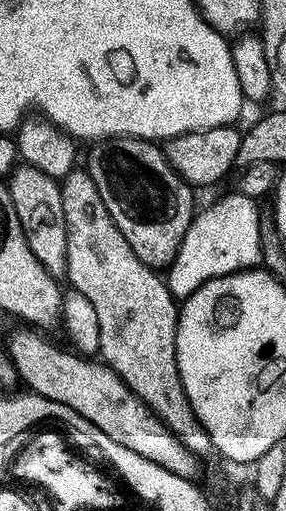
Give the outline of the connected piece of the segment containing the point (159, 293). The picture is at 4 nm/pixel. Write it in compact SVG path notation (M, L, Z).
M72 169L61 179L63 204L65 205L65 229L67 230L67 273L69 281L87 298L91 311L95 314L93 327L99 331L99 351L102 362L114 369L125 381L131 392L145 404L168 431L173 432L190 451L203 453L211 447L211 439L207 430L195 416L193 405L189 405L189 397L185 393L185 385L177 369L177 325L179 324L179 307L174 295L167 287L164 276L157 273L156 268L147 267L133 253L129 241L117 229L113 217L109 217L109 209L105 209L105 201L101 201L101 193L97 193L97 185L93 185L93 177L85 169Z

